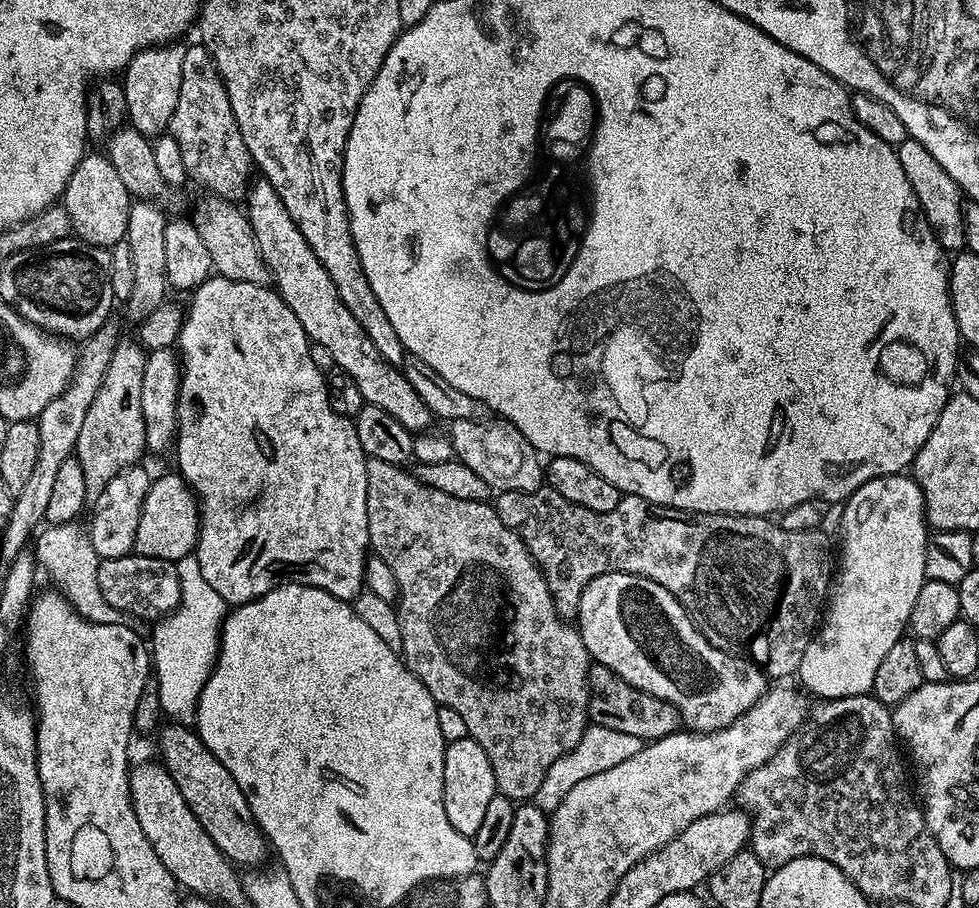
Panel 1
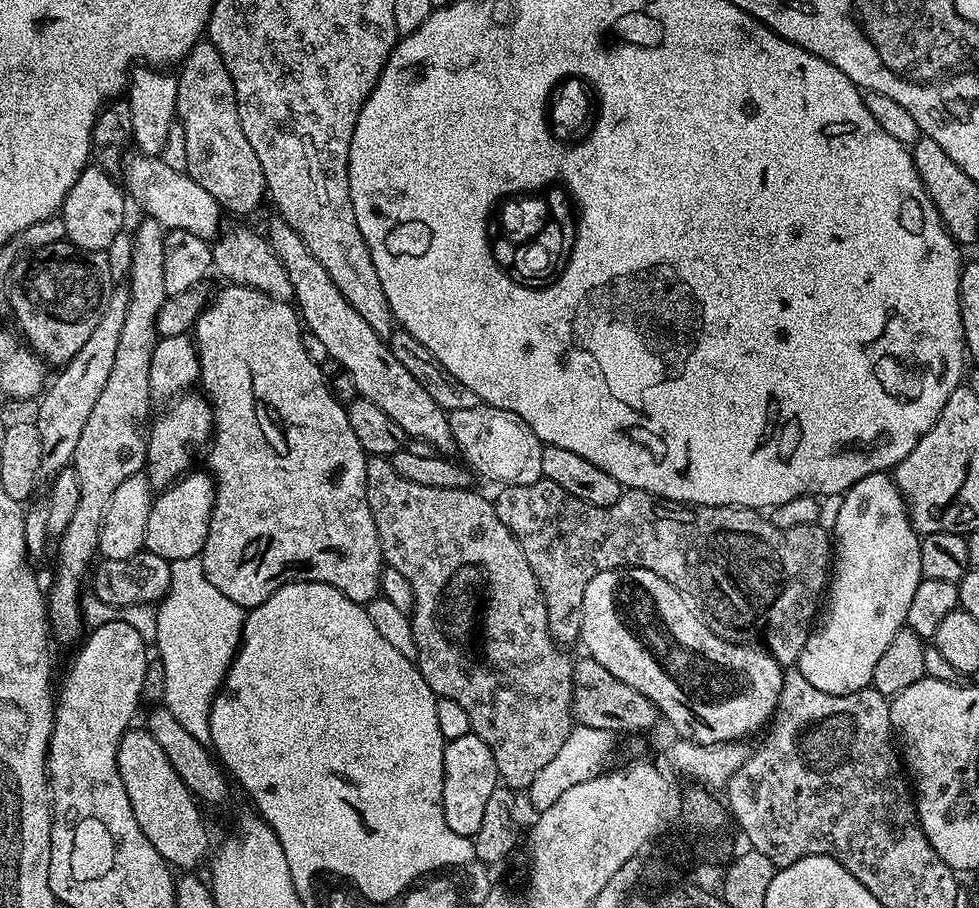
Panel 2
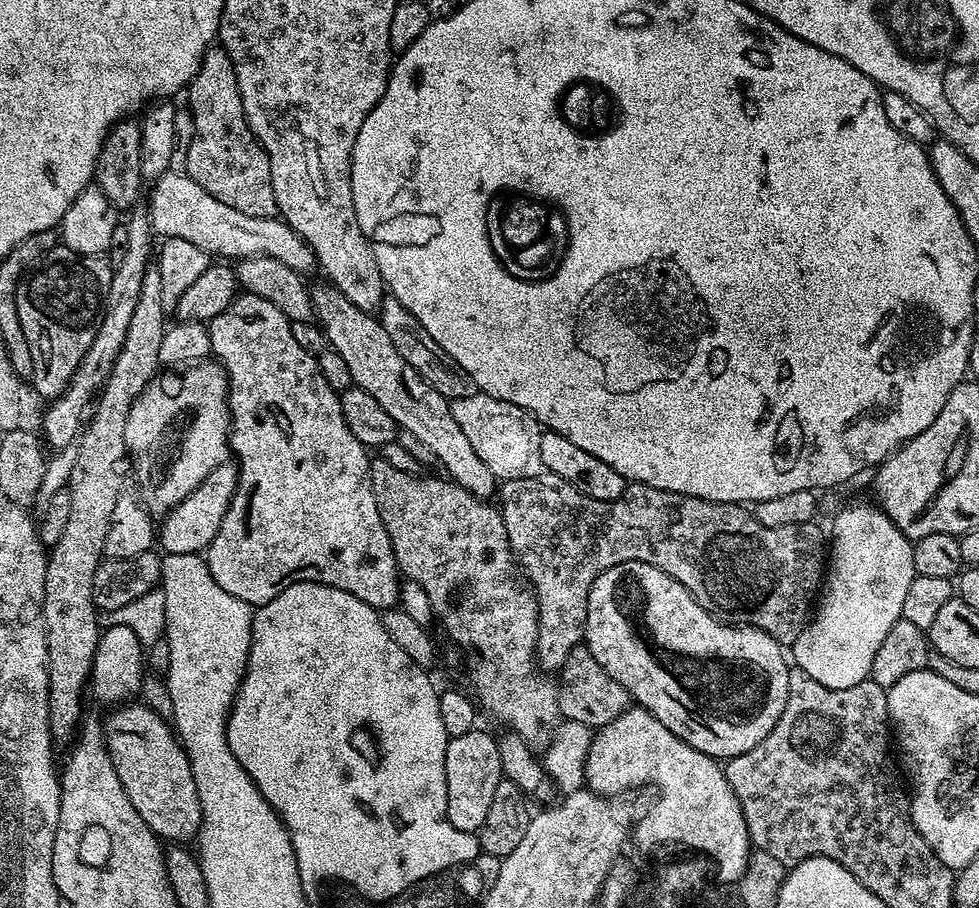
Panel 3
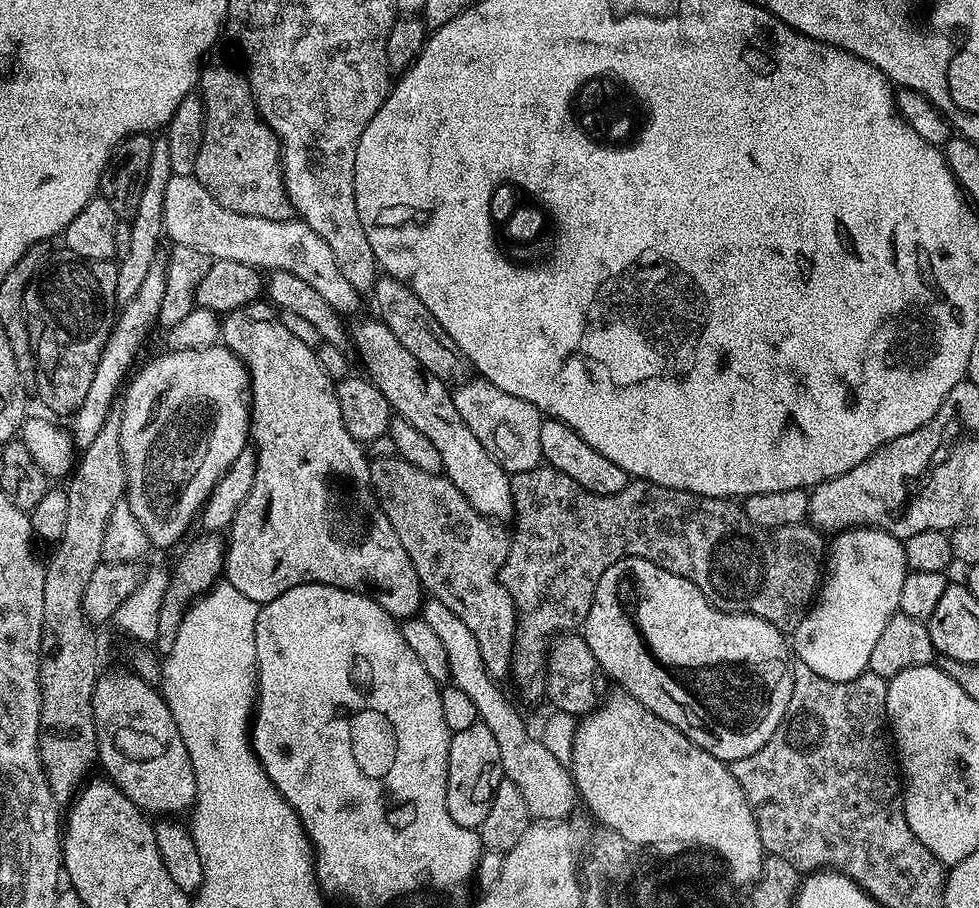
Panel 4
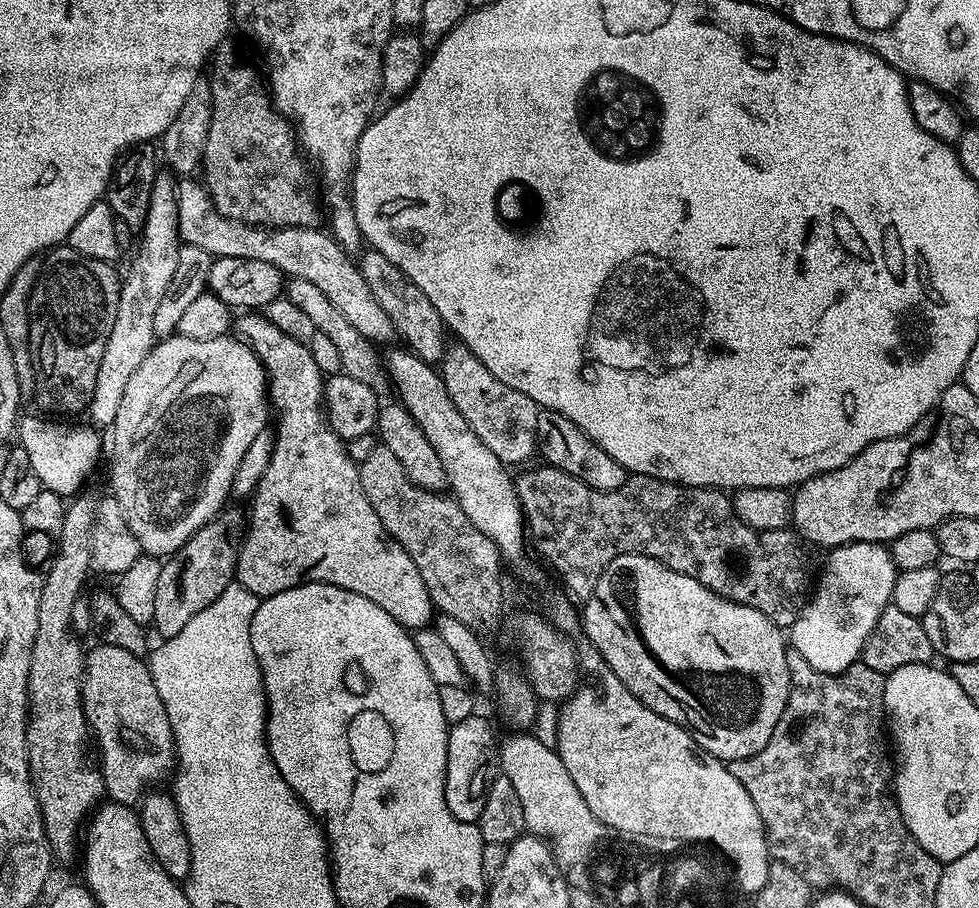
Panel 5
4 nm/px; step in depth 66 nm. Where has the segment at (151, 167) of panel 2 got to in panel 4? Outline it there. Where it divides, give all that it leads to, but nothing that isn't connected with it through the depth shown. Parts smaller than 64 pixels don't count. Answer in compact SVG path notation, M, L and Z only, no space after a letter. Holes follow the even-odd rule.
M173 175L170 182L166 182L162 210L163 233L171 243L202 250L202 254L206 254L211 261L242 262L269 273L294 274L294 278L302 278L306 286L314 286L314 290L322 294L337 314L359 310L361 293L356 292L346 278L342 278L326 242L322 242L322 238L318 238L318 234L314 234L314 230L310 230L303 220L254 218L250 214L226 210L211 196L206 186L196 180L195 175Z

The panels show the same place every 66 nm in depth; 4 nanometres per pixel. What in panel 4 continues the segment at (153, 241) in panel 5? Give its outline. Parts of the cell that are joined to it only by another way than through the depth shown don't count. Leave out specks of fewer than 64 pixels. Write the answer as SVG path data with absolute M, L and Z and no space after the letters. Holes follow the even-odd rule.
M155 259L134 298L124 302L119 309L118 317L112 327L112 333L108 336L108 341L105 342L102 354L96 363L94 378L90 382L90 391L86 393L86 398L82 398L82 406L78 406L78 410L71 413L70 416L70 421L72 420L70 435L73 445L77 449L83 450L86 446L90 446L90 442L94 442L98 430L102 430L106 418L113 415L112 403L115 400L117 403L118 397L133 371L132 363L136 360L136 354L144 342L146 332L151 324L154 324L160 317L162 298L166 291L164 265L165 261L163 259Z

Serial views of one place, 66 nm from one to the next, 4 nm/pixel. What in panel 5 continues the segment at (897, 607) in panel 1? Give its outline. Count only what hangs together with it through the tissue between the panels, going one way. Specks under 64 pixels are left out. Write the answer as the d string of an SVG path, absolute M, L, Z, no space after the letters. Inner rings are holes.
M843 544L831 549L827 556L824 573L821 576L819 573L814 591L792 623L790 644L814 670L836 676L863 657L866 642L874 626L878 626L882 610L891 605L898 569L884 544Z

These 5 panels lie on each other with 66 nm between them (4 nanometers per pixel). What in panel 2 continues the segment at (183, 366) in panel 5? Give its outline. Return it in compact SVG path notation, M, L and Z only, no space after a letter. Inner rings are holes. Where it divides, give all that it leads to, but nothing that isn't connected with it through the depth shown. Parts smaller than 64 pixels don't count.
M184 394L171 405L165 416L160 416L152 424L152 429L147 429L146 439L148 441L148 458L146 461L146 475L153 489L163 490L172 485L193 467L192 451L199 444L207 445L212 435L214 427L214 408L203 395L192 396L193 394Z

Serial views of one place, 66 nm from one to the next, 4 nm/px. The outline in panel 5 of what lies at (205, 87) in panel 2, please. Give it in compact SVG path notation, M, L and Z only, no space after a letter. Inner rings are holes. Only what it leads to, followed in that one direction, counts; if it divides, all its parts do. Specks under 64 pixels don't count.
M229 38L223 40L216 51L210 57L210 72L212 68L212 76L207 77L210 88L210 98L213 100L213 113L210 114L210 130L206 137L206 148L202 163L202 183L208 189L208 196L214 202L214 206L218 210L218 214L222 214L231 220L237 220L243 224L252 224L255 228L310 228L317 223L316 208L308 201L308 196L304 193L304 164L305 157L302 155L301 149L298 147L298 136L294 131L293 125L289 123L285 117L281 116L274 107L274 101L266 87L265 81L256 73L257 65L255 63L247 64L240 57L240 48L234 42L235 39Z

